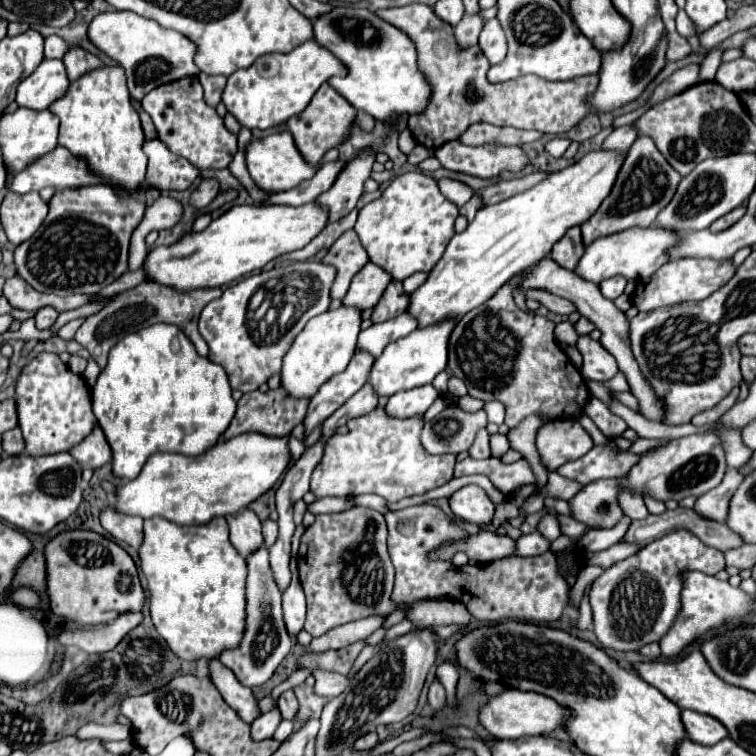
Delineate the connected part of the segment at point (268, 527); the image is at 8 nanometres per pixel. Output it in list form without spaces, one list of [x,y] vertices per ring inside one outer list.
[[[265,520],[263,522],[263,540],[265,540],[265,546],[271,548],[277,540],[277,522],[273,520]]]

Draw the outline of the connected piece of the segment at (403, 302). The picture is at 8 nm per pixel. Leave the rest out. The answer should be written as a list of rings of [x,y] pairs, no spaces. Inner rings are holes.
[[[391,280],[389,286],[387,286],[387,290],[383,292],[383,298],[381,298],[381,300],[375,304],[375,308],[373,308],[371,322],[377,324],[377,322],[385,322],[385,320],[395,318],[395,316],[399,316],[399,314],[405,312],[407,304],[409,304],[409,298],[407,298],[407,294],[403,292],[401,282]]]

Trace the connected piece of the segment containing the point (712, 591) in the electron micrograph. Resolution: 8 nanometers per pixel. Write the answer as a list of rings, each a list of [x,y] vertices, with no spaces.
[[[691,572],[691,574],[683,576],[681,604],[683,604],[683,608],[681,608],[673,628],[659,642],[661,654],[669,660],[677,658],[687,646],[691,646],[695,640],[703,638],[707,632],[711,632],[719,626],[727,626],[727,628],[745,626],[749,622],[747,618],[753,610],[753,598],[747,592],[731,586],[729,582],[721,582],[715,576],[707,576],[703,572]]]

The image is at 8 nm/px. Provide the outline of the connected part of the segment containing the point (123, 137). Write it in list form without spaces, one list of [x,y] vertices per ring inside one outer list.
[[[119,64],[101,66],[99,70],[91,70],[91,74],[83,74],[83,78],[71,82],[67,94],[59,102],[53,102],[49,110],[61,120],[59,144],[75,156],[85,158],[97,176],[119,188],[119,194],[143,186],[147,156],[141,146],[145,136],[139,114],[131,104],[125,70]]]

